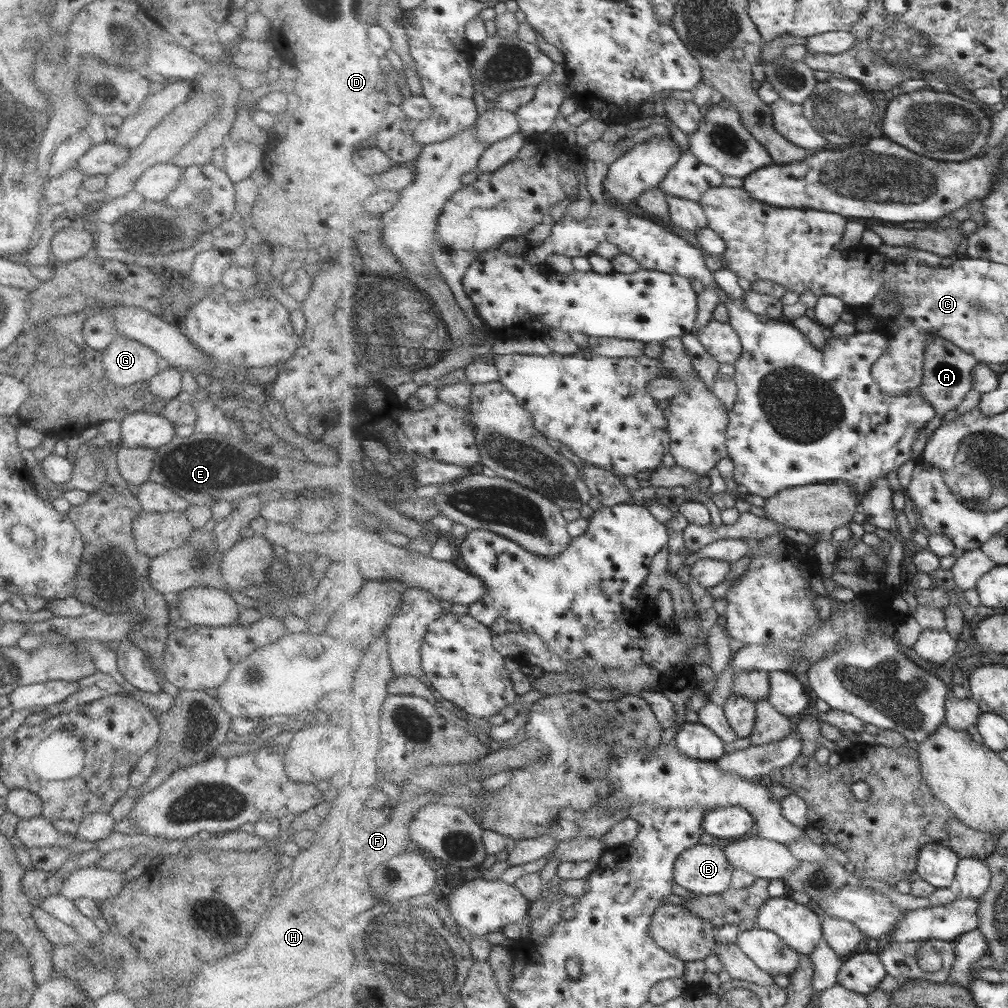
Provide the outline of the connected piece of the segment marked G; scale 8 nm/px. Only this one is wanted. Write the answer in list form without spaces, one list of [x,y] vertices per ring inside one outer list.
[[[118,335],[102,351],[102,362],[106,376],[120,388],[149,381],[170,367],[169,361],[158,355],[154,349],[122,335]]]

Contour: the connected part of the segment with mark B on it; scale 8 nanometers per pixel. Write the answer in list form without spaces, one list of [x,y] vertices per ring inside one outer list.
[[[699,844],[686,850],[677,860],[677,884],[696,895],[717,895],[733,887],[736,872],[726,848]]]

